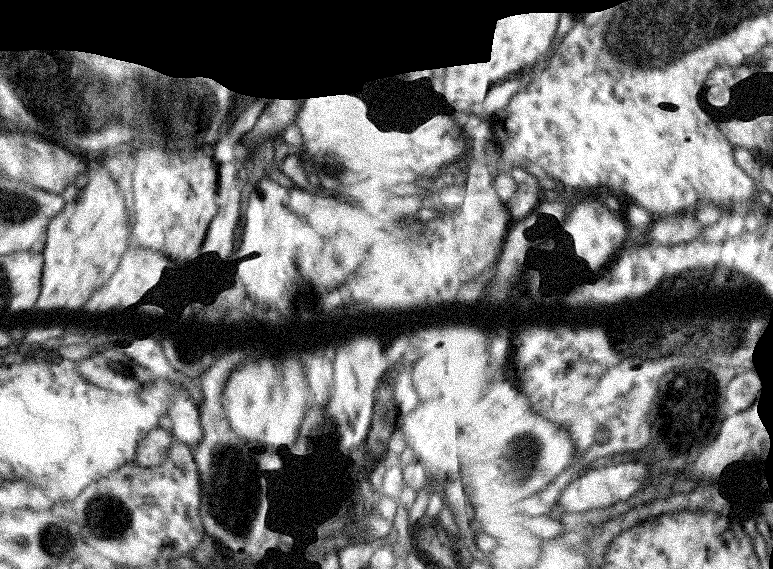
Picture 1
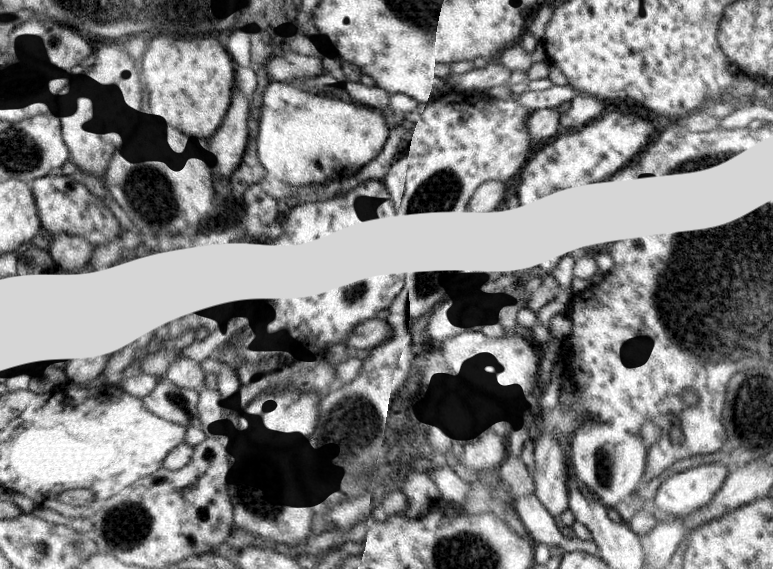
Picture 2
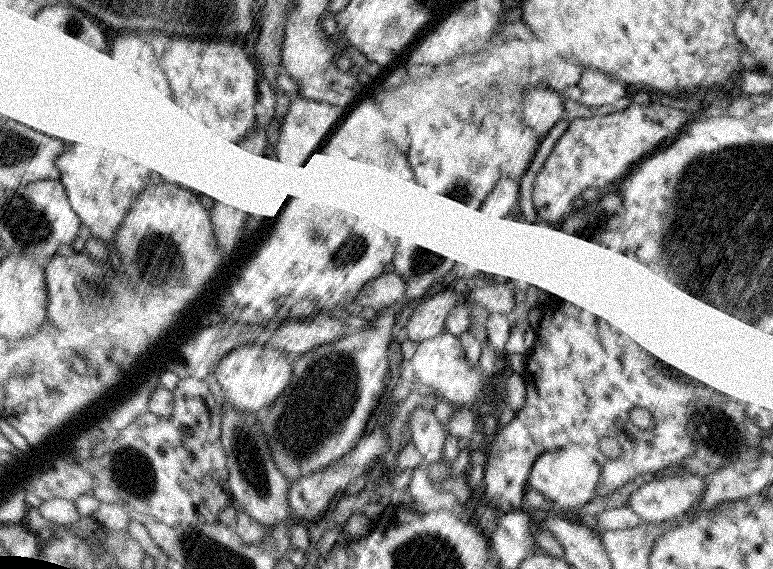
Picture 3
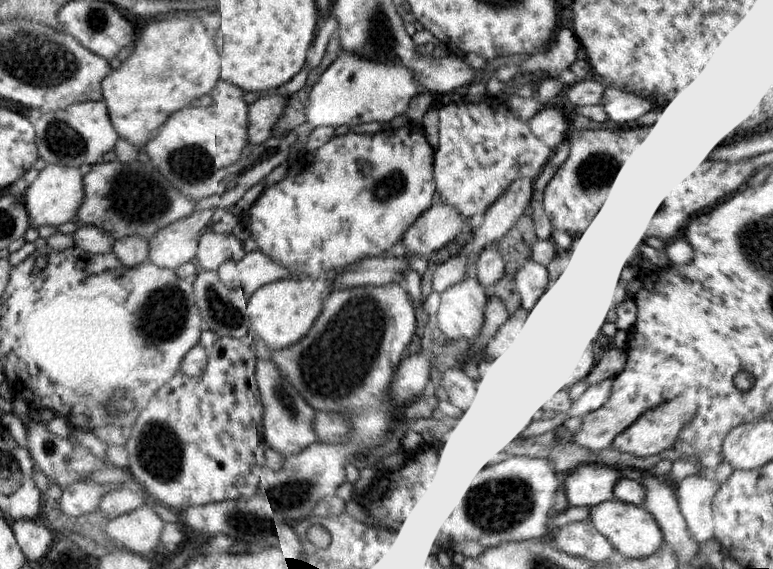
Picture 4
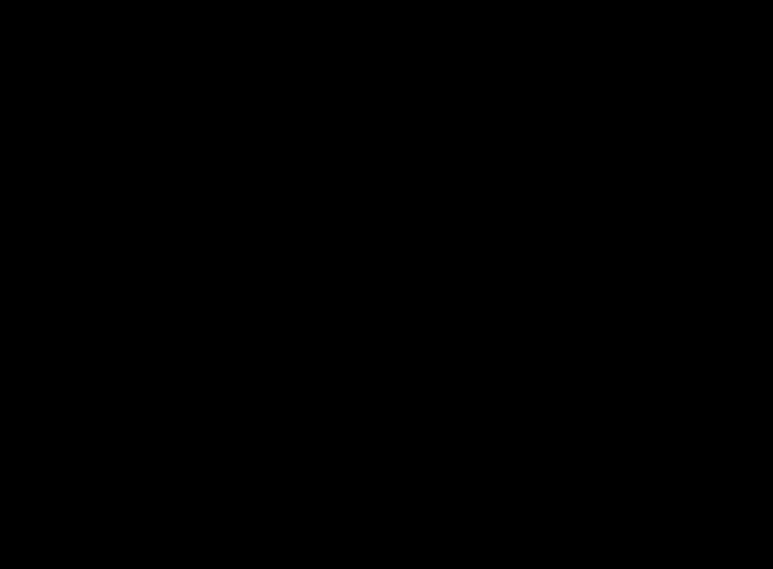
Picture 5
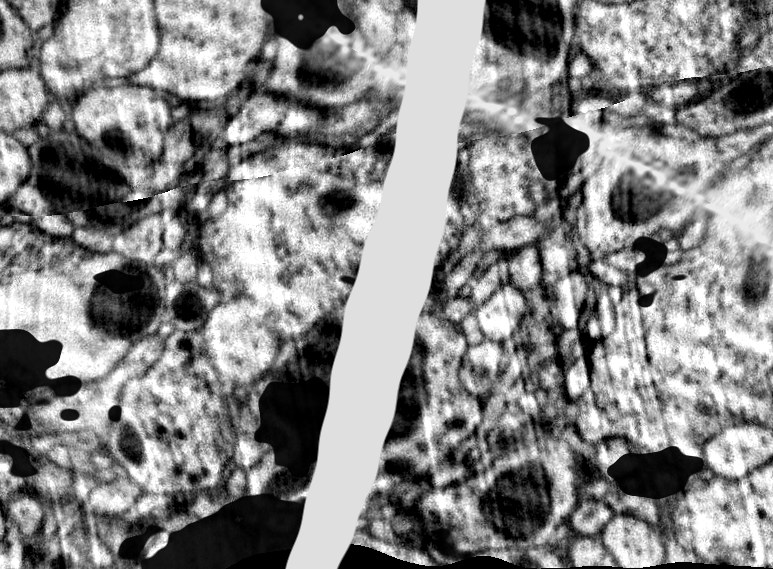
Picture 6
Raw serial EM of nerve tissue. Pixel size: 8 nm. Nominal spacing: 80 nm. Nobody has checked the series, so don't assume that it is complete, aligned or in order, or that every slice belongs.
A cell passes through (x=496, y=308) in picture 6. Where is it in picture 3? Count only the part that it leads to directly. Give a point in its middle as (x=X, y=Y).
(x=441, y=366)

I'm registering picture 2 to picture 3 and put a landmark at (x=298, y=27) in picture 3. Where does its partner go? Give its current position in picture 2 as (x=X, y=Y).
(x=280, y=16)

